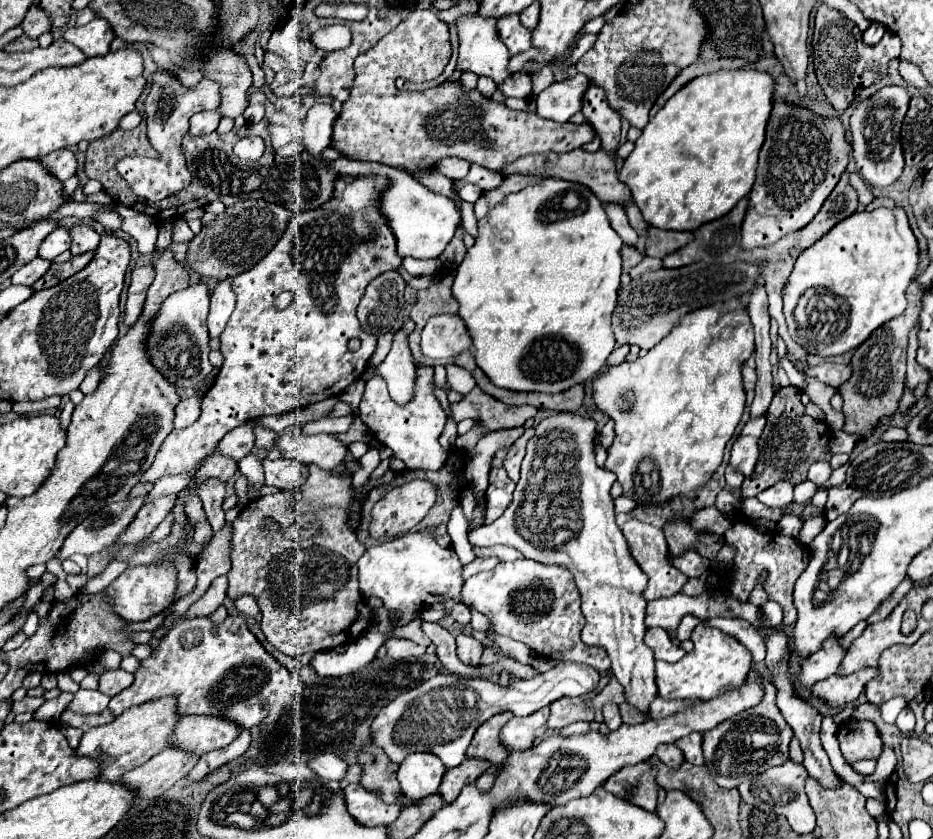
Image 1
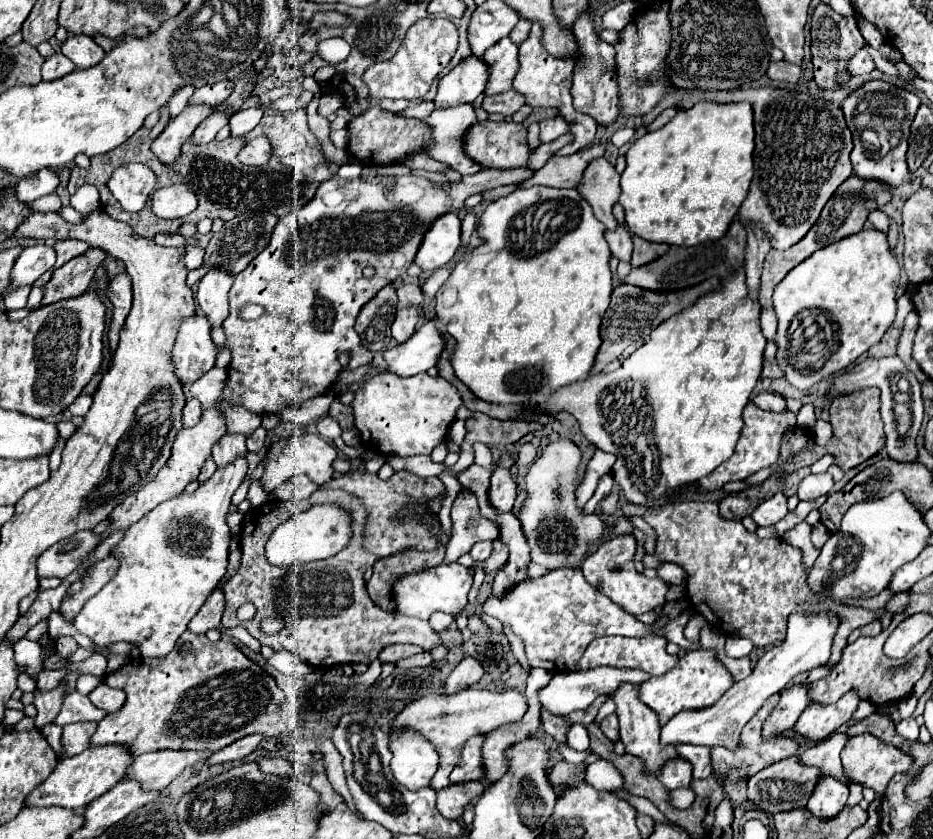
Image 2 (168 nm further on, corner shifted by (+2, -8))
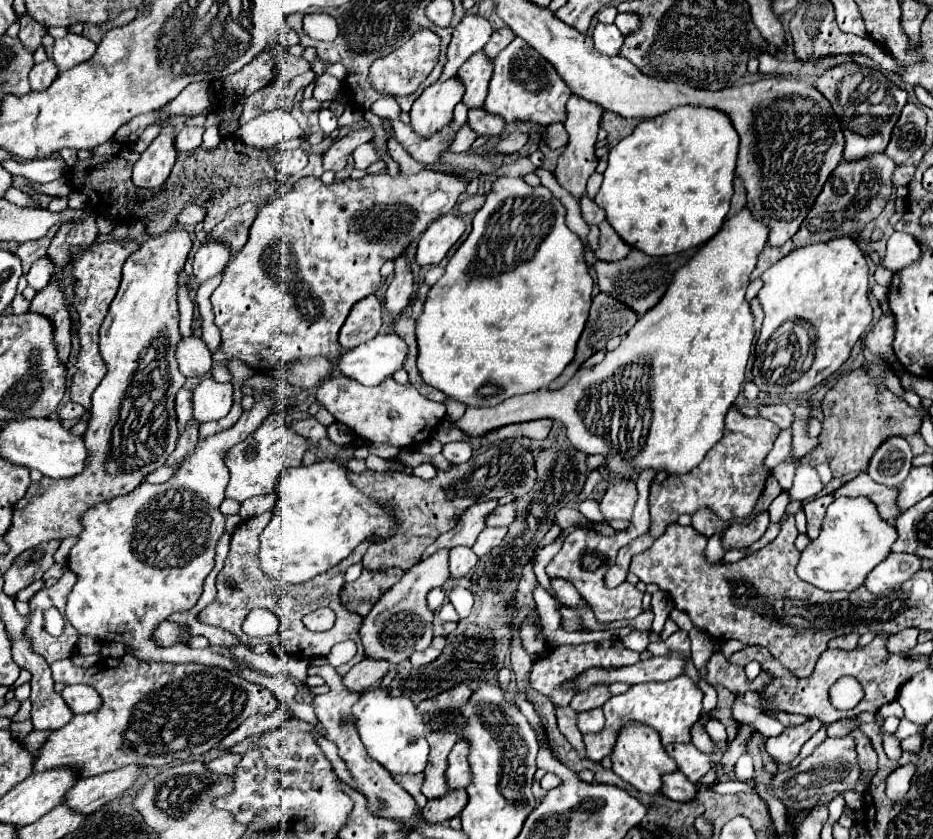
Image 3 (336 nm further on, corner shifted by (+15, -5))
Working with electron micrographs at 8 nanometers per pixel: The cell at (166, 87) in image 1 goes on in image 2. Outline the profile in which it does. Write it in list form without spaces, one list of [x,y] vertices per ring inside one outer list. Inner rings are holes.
[[[195,104],[195,106],[187,106],[181,114],[173,116],[165,130],[153,140],[151,144],[151,152],[165,164],[175,162],[181,154],[181,146],[191,138],[193,130],[207,118],[211,116],[215,110],[207,104]]]

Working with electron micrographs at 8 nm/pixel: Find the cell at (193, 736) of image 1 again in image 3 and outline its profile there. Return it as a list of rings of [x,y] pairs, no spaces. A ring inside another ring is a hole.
[[[128,765],[116,771],[108,771],[104,775],[78,779],[76,785],[72,785],[72,789],[66,793],[66,799],[62,803],[70,809],[76,809],[76,813],[92,813],[110,799],[130,789],[140,769],[140,765]]]

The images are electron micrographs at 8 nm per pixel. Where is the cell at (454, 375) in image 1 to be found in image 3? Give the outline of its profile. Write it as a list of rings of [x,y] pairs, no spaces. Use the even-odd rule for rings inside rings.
[[[334,375],[318,385],[316,401],[324,405],[338,423],[344,423],[348,429],[352,429],[360,439],[368,443],[392,443],[396,447],[414,447],[426,441],[446,413],[444,403],[428,401],[416,391],[416,387],[410,383],[398,385],[392,377],[376,387],[364,387],[354,379]]]

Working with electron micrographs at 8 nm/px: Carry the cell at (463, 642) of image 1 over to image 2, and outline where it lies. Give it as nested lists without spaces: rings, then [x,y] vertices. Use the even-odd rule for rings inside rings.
[[[465,656],[457,664],[457,668],[451,672],[451,676],[447,678],[443,692],[455,694],[455,692],[459,692],[463,688],[469,688],[469,686],[477,684],[481,676],[483,676],[483,666],[479,664],[479,660],[473,658],[473,656]]]

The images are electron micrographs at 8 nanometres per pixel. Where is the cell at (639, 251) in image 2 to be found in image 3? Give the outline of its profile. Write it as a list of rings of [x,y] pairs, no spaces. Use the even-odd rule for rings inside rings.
[[[602,221],[598,227],[600,227],[600,243],[598,243],[598,249],[594,251],[596,259],[620,261],[632,251],[624,241],[620,241],[618,233],[606,221]]]

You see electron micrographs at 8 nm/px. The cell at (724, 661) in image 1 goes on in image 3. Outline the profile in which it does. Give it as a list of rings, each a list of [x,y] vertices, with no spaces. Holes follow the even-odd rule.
[[[680,675],[680,677],[666,681],[666,683],[632,685],[626,693],[616,695],[604,703],[604,707],[602,707],[604,715],[606,715],[604,729],[596,735],[584,735],[586,759],[600,763],[604,757],[608,757],[614,749],[614,743],[616,743],[620,729],[630,721],[636,721],[636,723],[642,723],[642,725],[648,725],[648,727],[654,727],[656,731],[660,731],[664,747],[674,741],[690,743],[690,727],[700,717],[702,697],[704,697],[704,693],[694,685],[694,681],[688,675]]]

